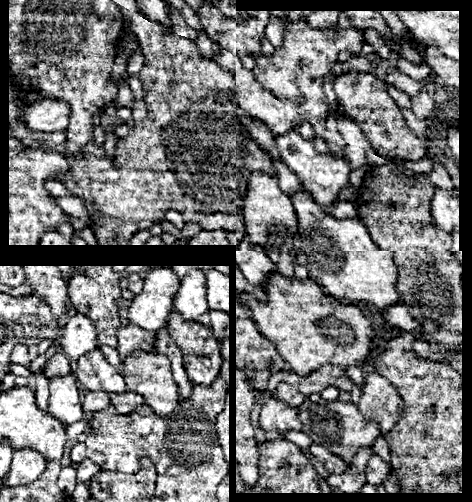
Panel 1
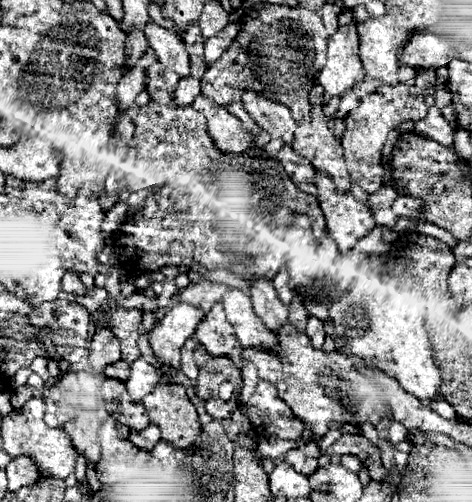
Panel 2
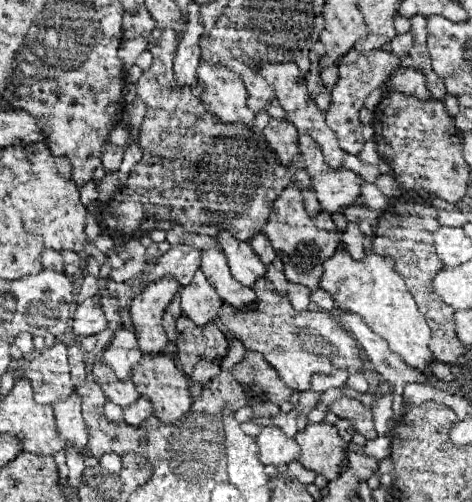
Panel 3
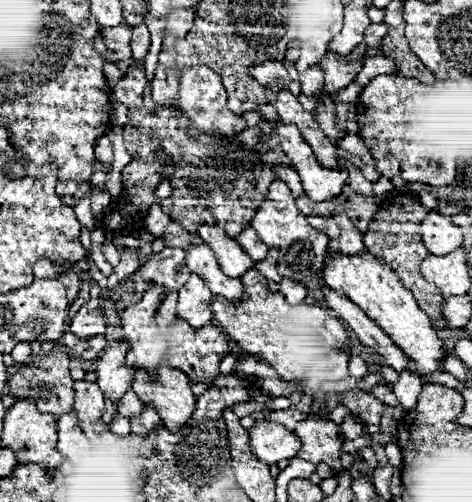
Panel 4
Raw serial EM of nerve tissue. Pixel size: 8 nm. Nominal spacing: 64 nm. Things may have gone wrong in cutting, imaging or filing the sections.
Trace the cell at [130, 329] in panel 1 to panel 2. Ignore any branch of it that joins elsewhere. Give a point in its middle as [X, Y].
[144, 377]

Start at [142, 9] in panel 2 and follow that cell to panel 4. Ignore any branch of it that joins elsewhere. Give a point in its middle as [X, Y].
[104, 5]

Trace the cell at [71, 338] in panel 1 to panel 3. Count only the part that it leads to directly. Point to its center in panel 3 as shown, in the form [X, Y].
[90, 318]

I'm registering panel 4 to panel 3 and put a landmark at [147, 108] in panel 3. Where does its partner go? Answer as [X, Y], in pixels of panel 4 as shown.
[130, 114]

